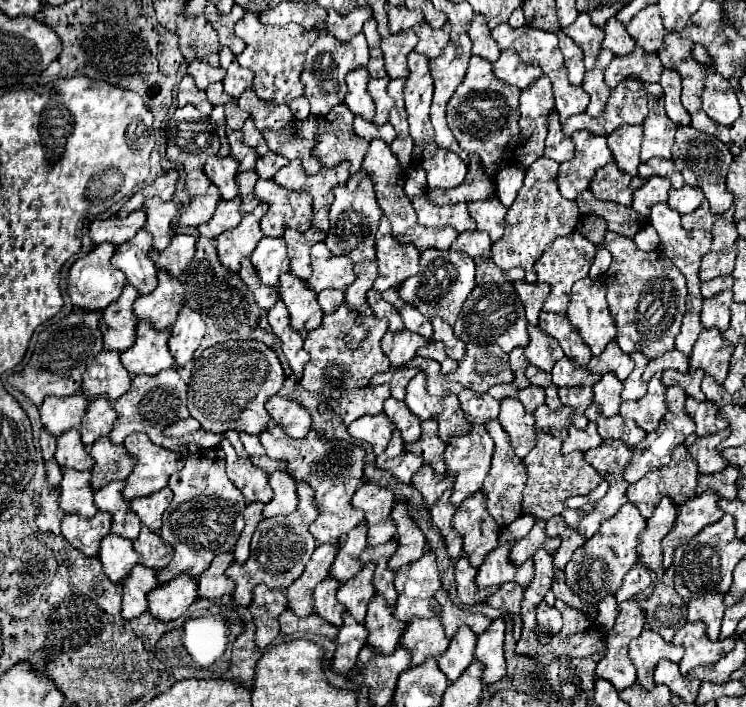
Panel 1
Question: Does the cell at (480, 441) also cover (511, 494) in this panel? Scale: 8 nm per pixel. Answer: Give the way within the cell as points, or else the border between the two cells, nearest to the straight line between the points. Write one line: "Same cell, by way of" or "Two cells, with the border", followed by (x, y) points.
Two cells, with the border (482, 491), (483, 482), (491, 469), (494, 452), (494, 440), (489, 432), (487, 432), (486, 425)

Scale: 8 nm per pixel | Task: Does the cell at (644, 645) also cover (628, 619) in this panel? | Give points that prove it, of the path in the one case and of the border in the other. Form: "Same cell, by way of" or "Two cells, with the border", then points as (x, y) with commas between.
Two cells, with the border (636, 683), (636, 668), (631, 658), (629, 658), (628, 647), (630, 646), (630, 641), (633, 641), (635, 638), (638, 638), (645, 628)

